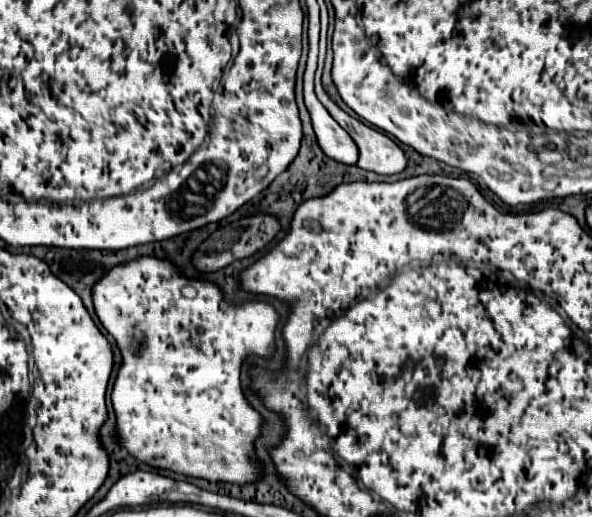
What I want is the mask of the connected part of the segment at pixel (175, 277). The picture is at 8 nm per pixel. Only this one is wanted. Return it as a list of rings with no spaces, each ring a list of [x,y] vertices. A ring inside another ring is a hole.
[[[152,256],[116,266],[106,274],[94,286],[94,308],[102,326],[114,336],[124,360],[112,392],[120,446],[140,462],[184,476],[232,484],[258,480],[260,466],[254,458],[254,438],[260,434],[262,416],[244,398],[240,376],[243,362],[250,358],[249,355],[272,357],[274,330],[278,324],[276,310],[266,302],[244,302],[234,306],[222,298],[216,284],[186,280],[170,268],[168,260]],[[184,288],[194,288],[198,294],[186,298],[182,294]]]

